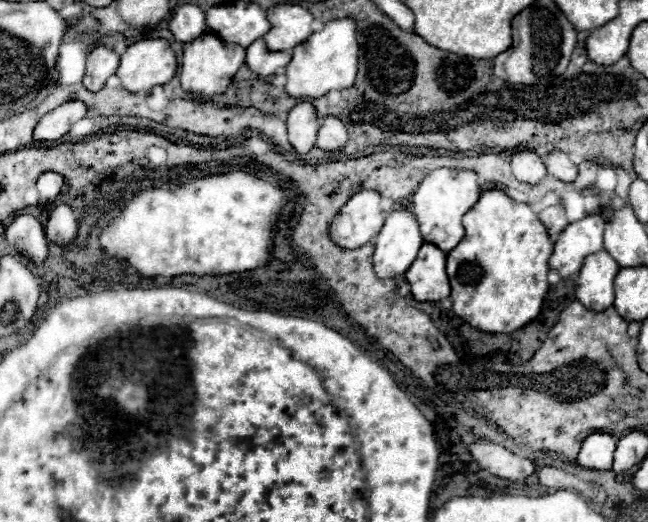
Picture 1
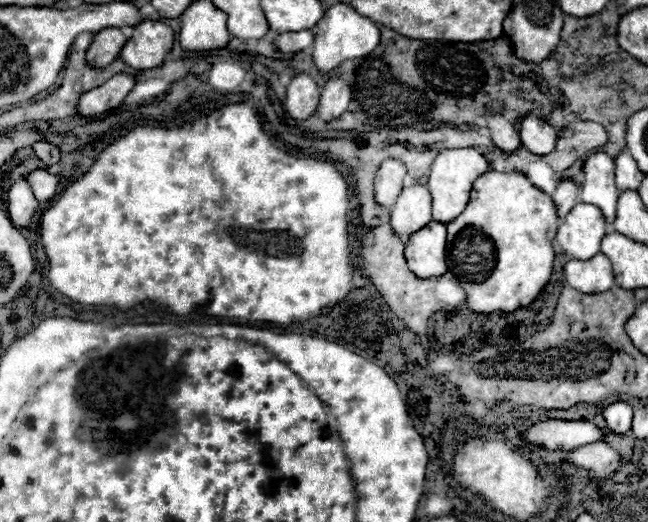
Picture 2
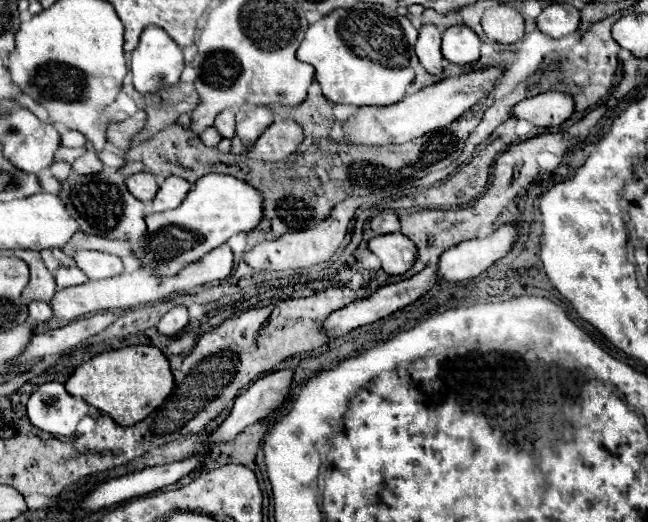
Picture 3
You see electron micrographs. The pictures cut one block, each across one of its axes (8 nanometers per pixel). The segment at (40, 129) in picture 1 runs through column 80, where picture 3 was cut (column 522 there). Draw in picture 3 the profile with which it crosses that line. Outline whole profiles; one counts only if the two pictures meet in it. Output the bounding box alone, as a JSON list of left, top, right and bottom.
[514,92,574,128]

